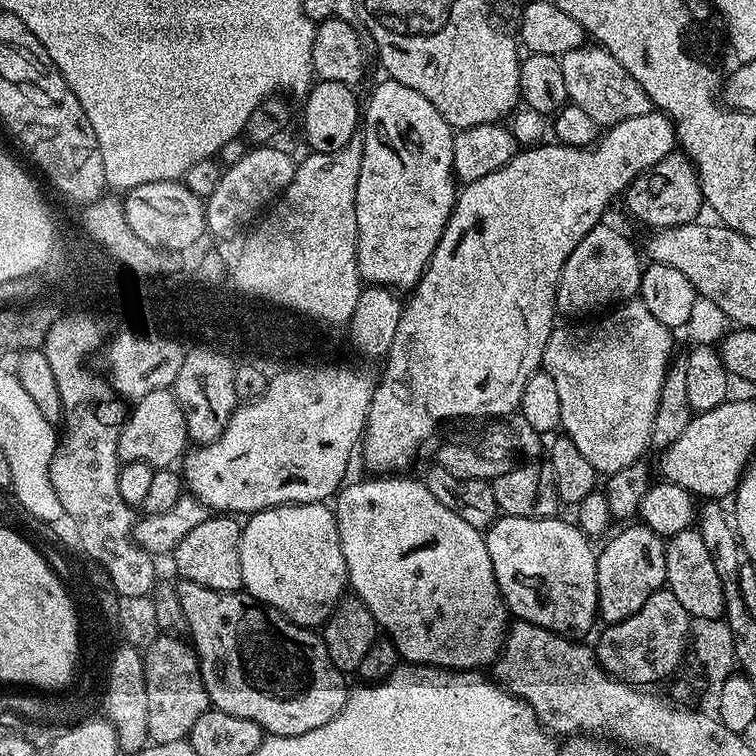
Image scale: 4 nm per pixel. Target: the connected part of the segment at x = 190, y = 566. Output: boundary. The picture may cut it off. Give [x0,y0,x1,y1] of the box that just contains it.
[174,514,242,592]

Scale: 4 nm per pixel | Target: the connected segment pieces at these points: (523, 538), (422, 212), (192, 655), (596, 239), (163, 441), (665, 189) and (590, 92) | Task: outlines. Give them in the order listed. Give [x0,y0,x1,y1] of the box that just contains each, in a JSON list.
[[486,515,598,638],[356,78,458,290],[143,634,209,744],[556,222,644,314],[118,388,189,470],[623,150,704,230],[559,46,653,126]]

